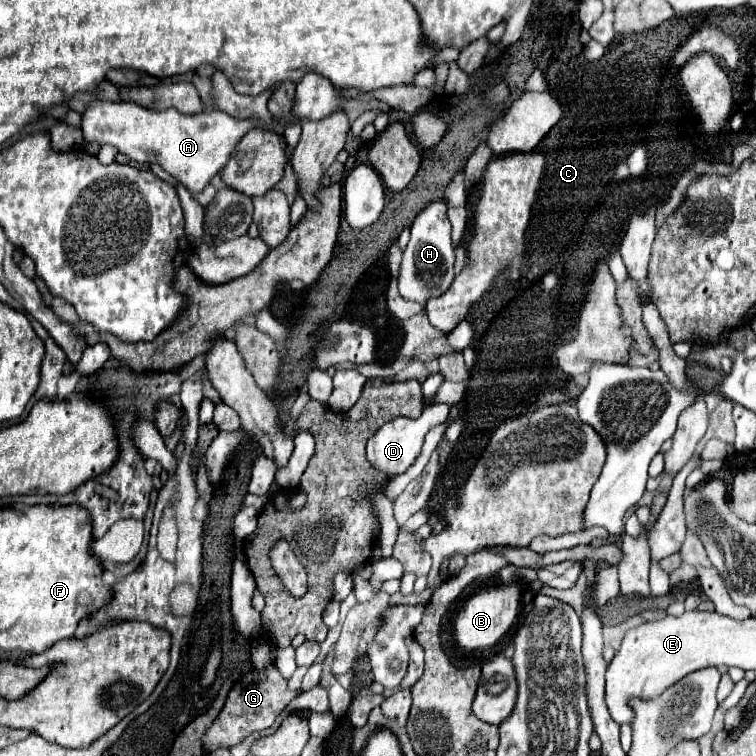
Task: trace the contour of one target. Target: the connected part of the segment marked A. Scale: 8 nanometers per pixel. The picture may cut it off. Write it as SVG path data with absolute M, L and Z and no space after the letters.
M96 101L90 103L82 115L84 145L114 145L134 161L158 163L174 179L178 179L190 193L202 193L212 177L216 177L228 163L234 147L254 127L264 127L258 119L234 119L224 111L210 109L198 115L184 115L176 109L150 111L132 101Z

